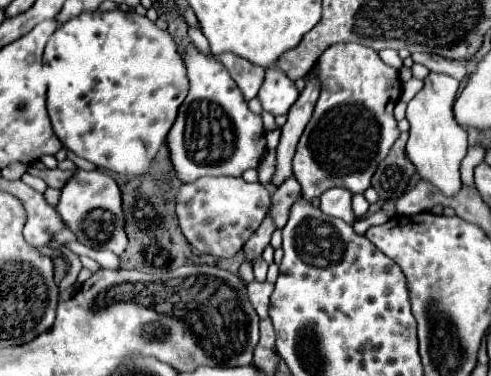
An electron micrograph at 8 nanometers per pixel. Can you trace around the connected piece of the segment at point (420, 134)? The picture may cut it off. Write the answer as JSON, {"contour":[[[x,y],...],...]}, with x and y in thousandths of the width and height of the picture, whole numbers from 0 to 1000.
{"contour":[[[876,194],[864,210],[864,237],[831,274],[827,295],[827,316],[835,322],[835,354],[839,354],[827,380],[831,423],[843,434],[855,476],[892,497],[892,508],[900,508],[900,519],[908,524],[925,524],[941,503],[933,449],[953,391],[949,348],[929,327],[921,295],[933,226],[937,221],[916,199]]]}

